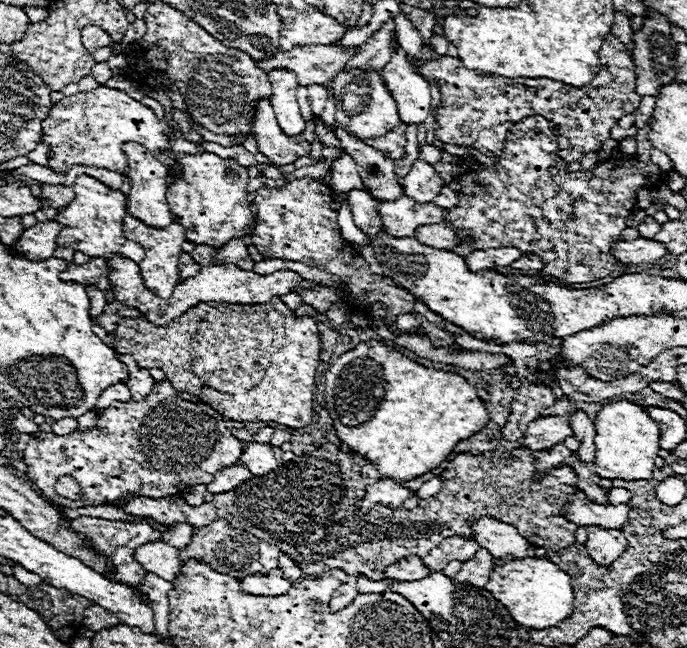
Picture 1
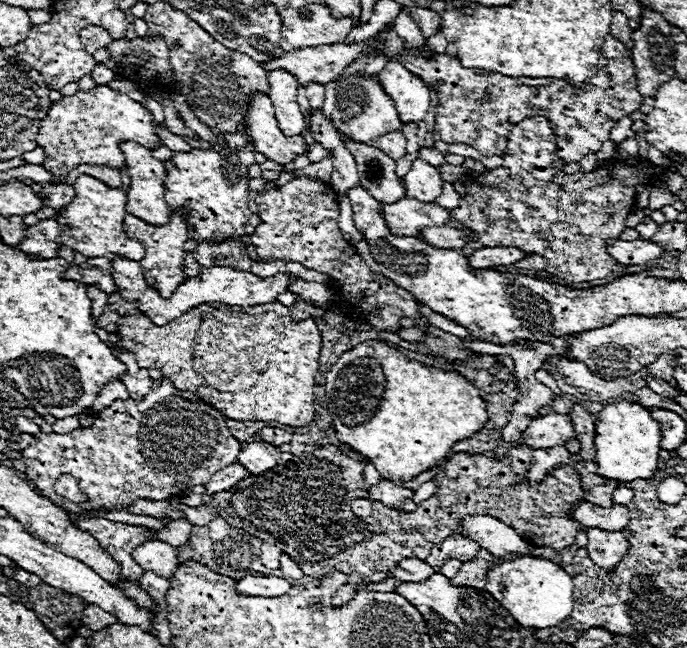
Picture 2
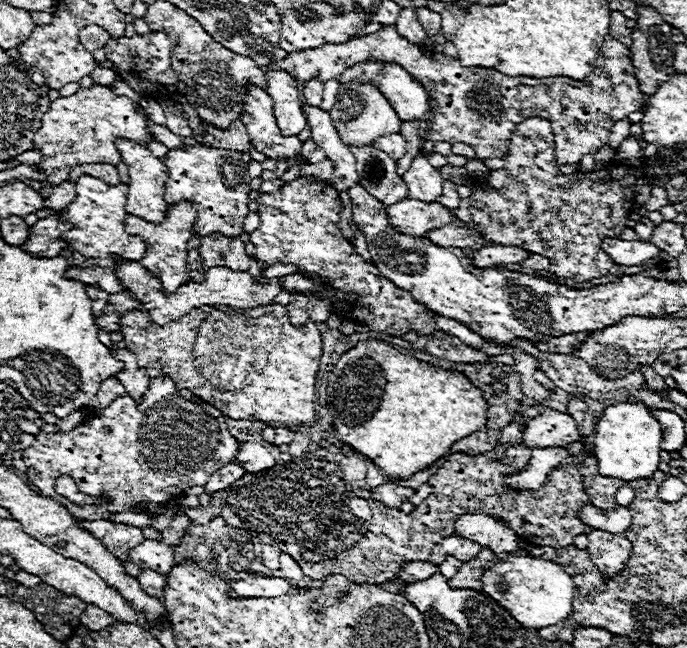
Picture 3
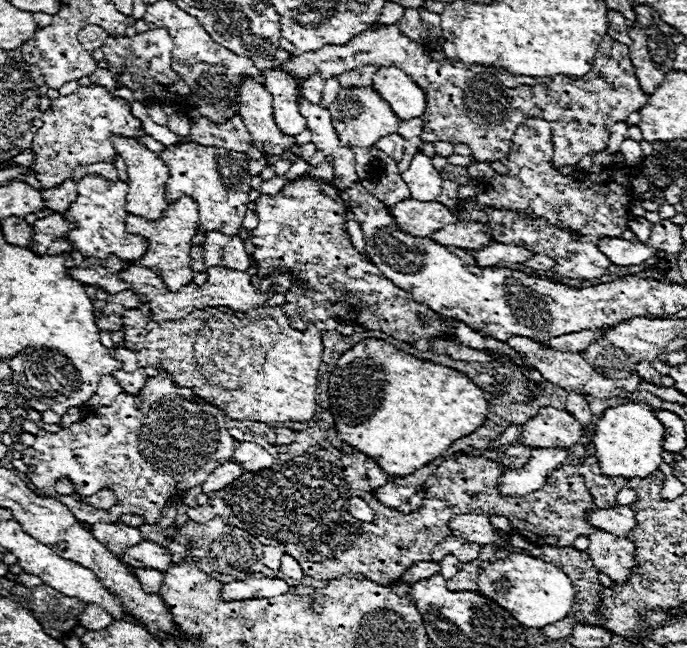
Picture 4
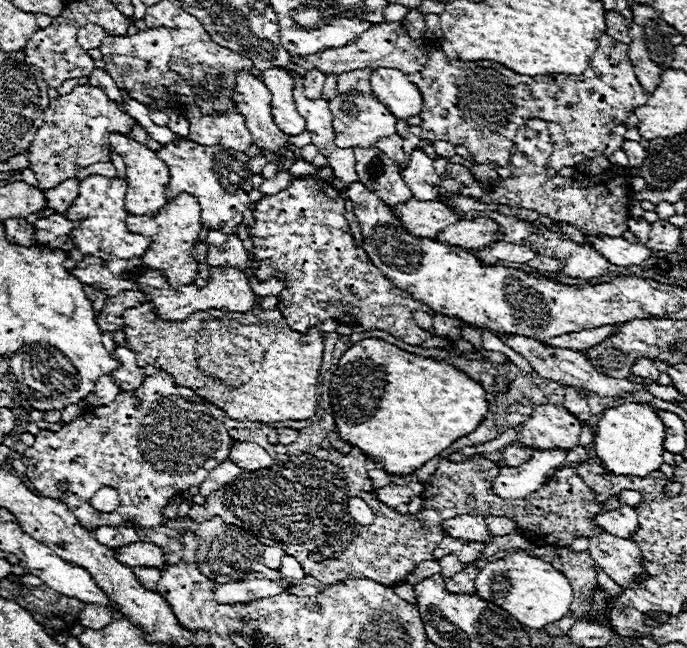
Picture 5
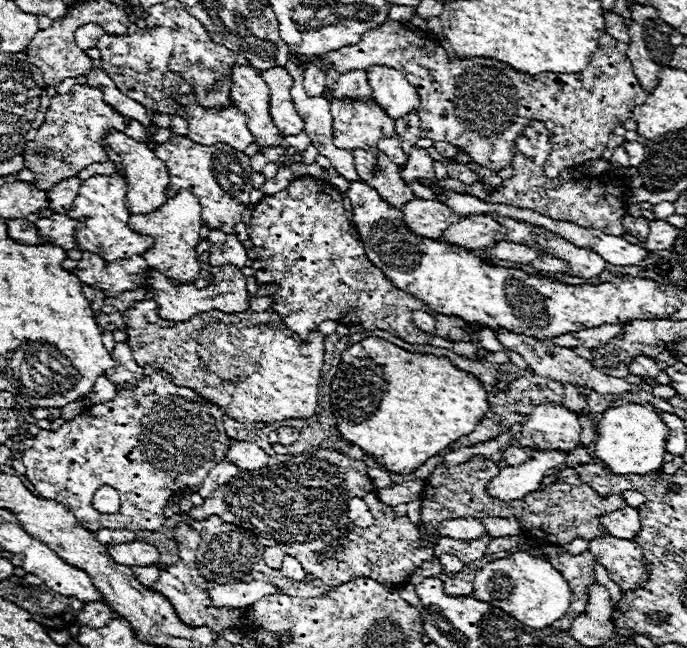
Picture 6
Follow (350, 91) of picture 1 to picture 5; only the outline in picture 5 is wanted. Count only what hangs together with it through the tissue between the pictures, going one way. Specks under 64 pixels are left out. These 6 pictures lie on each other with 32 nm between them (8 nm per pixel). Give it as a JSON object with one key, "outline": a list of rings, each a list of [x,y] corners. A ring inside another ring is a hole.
{"outline":[[[366,94],[336,96],[330,102],[330,112],[334,118],[336,146],[340,146],[340,148],[342,146],[344,148],[370,148],[380,138],[386,138],[388,134],[396,134],[396,118],[374,96],[366,96]]]}

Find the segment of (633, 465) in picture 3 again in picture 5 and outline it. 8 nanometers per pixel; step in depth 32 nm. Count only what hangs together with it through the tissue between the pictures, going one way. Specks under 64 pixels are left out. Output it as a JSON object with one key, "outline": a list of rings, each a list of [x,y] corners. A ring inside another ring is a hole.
{"outline":[[[628,402],[604,410],[602,418],[596,424],[594,448],[600,464],[608,474],[644,478],[660,468],[664,454],[664,440],[666,440],[666,426],[658,418],[656,410],[650,404]]]}

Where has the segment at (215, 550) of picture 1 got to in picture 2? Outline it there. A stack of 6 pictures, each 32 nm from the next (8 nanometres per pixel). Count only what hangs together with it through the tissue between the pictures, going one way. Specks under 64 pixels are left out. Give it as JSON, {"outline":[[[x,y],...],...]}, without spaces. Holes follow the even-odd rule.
{"outline":[[[216,518],[206,526],[192,526],[188,542],[176,549],[180,563],[187,560],[196,560],[196,562],[204,564],[206,568],[212,568],[212,571],[220,574],[220,576],[240,580],[240,578],[246,578],[248,574],[272,574],[260,562],[260,544],[262,544],[260,538],[252,536],[250,532],[234,528],[226,520]]]}

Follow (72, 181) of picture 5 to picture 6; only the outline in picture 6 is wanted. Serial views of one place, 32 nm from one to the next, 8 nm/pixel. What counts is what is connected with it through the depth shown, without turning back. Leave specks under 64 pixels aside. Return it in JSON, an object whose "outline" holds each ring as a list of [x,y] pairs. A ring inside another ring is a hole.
{"outline":[[[72,176],[72,178],[66,178],[64,182],[60,182],[58,186],[54,186],[50,192],[48,192],[48,198],[52,200],[52,210],[60,210],[60,214],[64,214],[64,210],[70,210],[72,208],[72,202],[80,190],[80,178]]]}

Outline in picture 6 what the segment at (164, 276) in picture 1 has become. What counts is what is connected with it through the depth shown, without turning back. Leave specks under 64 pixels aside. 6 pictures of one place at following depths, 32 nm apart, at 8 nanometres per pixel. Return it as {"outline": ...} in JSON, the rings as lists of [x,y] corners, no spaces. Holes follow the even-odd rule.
{"outline":[[[178,190],[178,194],[174,198],[168,198],[158,210],[150,214],[132,214],[128,226],[132,226],[132,230],[138,230],[140,234],[148,234],[154,238],[152,250],[144,254],[148,266],[172,278],[174,282],[194,282],[198,278],[202,262],[198,260],[196,246],[200,242],[200,228],[204,226],[204,222],[202,206],[192,192]]]}

